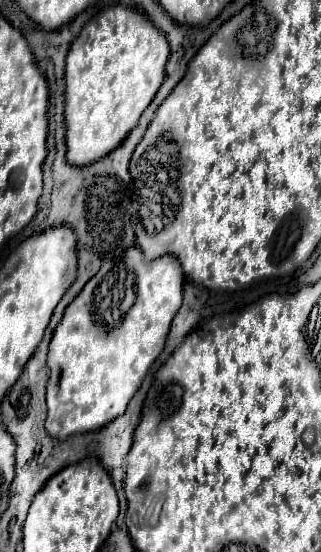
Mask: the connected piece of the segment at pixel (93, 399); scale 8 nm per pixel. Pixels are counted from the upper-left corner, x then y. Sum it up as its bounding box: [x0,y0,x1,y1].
[46,247,184,439]

